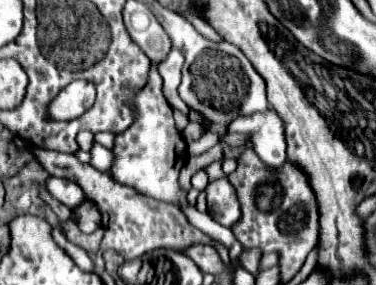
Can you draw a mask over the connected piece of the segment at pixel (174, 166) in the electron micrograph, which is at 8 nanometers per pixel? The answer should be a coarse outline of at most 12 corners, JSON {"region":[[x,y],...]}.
{"region":[[150,69],[136,123],[116,135],[110,173],[176,203],[190,225],[242,253],[232,229],[200,213],[178,185],[186,143]]}

